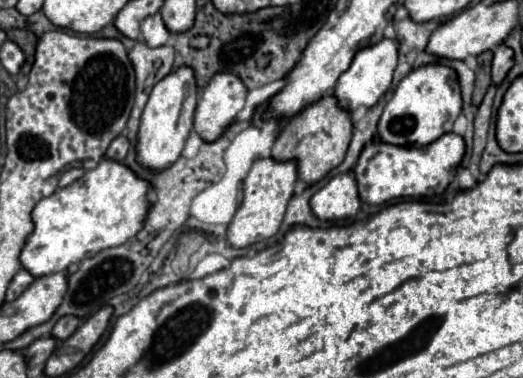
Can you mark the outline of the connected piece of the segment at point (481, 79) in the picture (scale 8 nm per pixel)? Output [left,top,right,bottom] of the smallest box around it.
[472,51,492,105]

